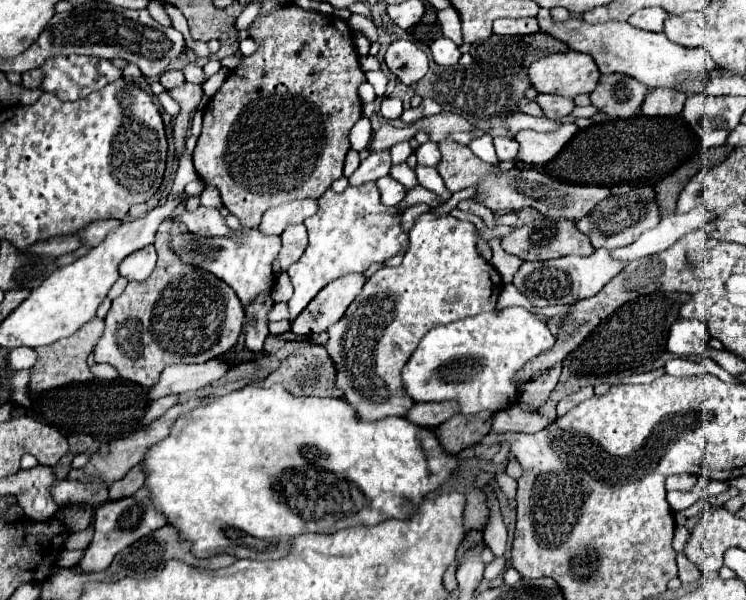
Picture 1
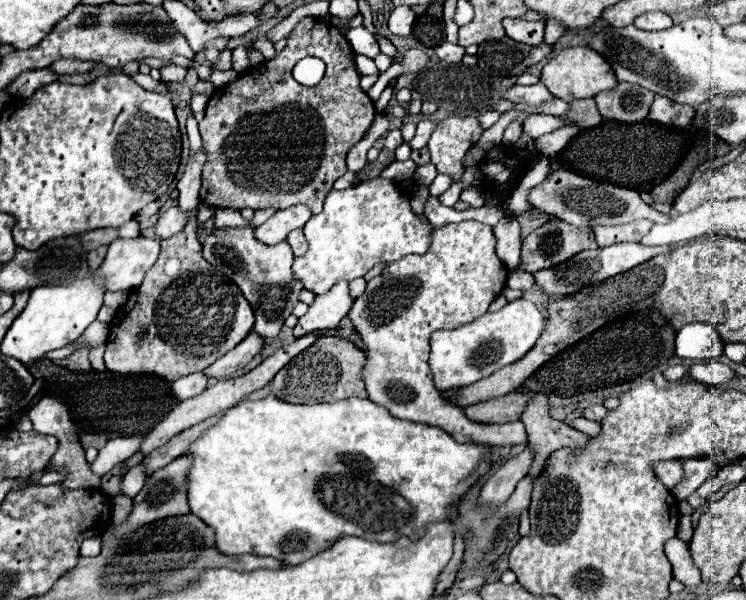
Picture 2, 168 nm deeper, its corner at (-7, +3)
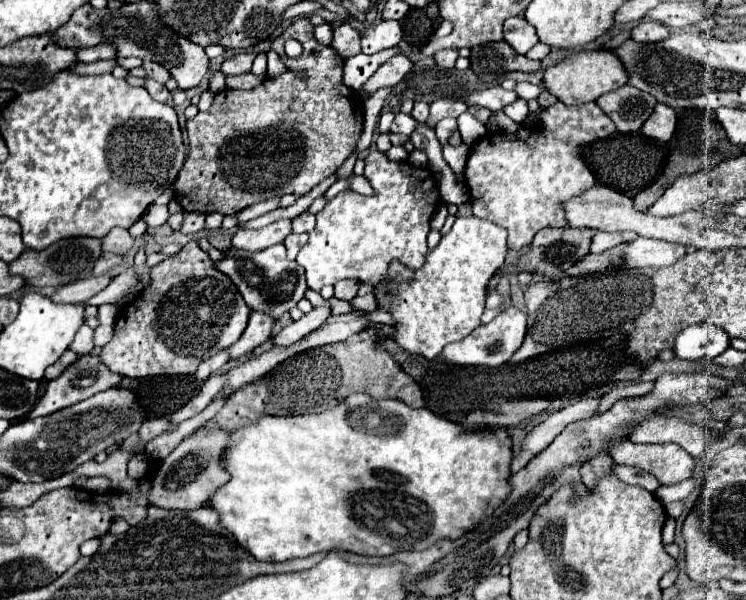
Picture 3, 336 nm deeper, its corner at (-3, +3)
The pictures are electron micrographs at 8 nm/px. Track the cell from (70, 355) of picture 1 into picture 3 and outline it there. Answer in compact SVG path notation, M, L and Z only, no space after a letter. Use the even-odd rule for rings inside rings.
M68 350L64 352L64 356L56 362L56 364L52 364L52 366L48 366L46 368L46 378L48 380L52 380L52 378L56 378L60 372L64 372L64 368L70 364L70 358L68 358Z

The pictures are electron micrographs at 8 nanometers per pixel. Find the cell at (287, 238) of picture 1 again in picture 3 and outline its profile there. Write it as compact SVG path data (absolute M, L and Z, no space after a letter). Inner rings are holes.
M290 234L290 236L286 236L284 246L288 248L288 258L294 260L296 254L300 252L300 248L302 248L306 242L308 242L308 234Z

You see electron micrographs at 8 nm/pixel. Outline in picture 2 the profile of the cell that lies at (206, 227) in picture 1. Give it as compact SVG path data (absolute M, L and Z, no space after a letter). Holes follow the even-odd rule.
M248 226L242 228L216 228L212 234L206 236L202 242L202 254L204 258L220 268L230 280L238 284L246 300L250 302L256 322L254 330L262 338L276 338L284 320L288 318L288 312L292 312L292 306L298 302L298 292L302 290L302 284L292 278L292 250L286 242L280 242L276 246L262 244L256 240L254 230Z

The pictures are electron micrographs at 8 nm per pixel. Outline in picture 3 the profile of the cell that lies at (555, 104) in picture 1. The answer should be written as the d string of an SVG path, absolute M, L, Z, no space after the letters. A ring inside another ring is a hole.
M492 86L486 90L476 90L466 98L468 106L484 106L492 112L502 110L506 104L514 102L518 98L518 94L514 90L504 90L502 86Z

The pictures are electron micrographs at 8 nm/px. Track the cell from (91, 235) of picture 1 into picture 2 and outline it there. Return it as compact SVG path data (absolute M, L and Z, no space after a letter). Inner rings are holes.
M130 220L128 224L122 224L122 226L118 228L118 236L120 236L120 238L138 238L138 236L140 236L138 222L136 222L136 220Z

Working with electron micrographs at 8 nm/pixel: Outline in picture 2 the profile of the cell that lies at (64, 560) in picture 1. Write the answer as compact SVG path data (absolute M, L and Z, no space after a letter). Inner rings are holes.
M98 536L96 538L86 538L80 546L80 556L98 556L100 548L102 548L102 540Z

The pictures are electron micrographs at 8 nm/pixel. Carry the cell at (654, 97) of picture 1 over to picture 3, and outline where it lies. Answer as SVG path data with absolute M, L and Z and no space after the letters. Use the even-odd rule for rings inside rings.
M656 104L652 116L642 126L642 134L656 142L668 142L676 128L676 112L666 104Z

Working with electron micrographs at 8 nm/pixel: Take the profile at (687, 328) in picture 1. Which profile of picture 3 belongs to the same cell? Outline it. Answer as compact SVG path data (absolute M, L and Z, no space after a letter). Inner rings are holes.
M702 322L688 326L676 338L676 356L684 360L716 358L730 346L730 336L714 324Z

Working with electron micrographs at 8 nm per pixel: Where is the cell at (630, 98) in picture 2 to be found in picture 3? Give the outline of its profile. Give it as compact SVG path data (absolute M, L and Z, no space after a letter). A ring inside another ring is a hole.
M630 84L608 92L596 100L596 104L612 118L618 132L630 134L642 128L656 106L656 98Z

